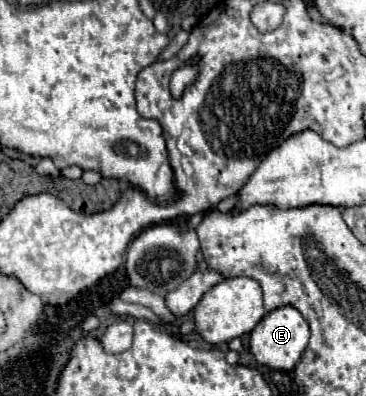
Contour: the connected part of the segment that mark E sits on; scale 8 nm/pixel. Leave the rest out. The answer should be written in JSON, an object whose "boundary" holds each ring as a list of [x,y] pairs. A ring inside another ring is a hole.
{"boundary":[[[284,306],[284,308],[278,308],[278,310],[266,314],[258,322],[258,326],[252,330],[250,352],[258,364],[268,366],[272,370],[286,370],[288,372],[298,364],[304,350],[308,348],[308,338],[310,338],[310,330],[308,330],[308,324],[302,318],[302,314],[292,306]]]}

